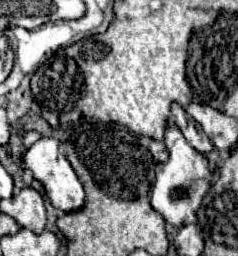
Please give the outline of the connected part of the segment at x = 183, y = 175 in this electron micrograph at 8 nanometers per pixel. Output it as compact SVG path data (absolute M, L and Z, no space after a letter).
M168 127L166 131L166 149L170 153L168 163L156 165L156 183L152 189L152 207L174 227L194 223L196 221L196 209L200 207L206 191L210 189L210 169L208 161L202 153L198 153L176 127Z

